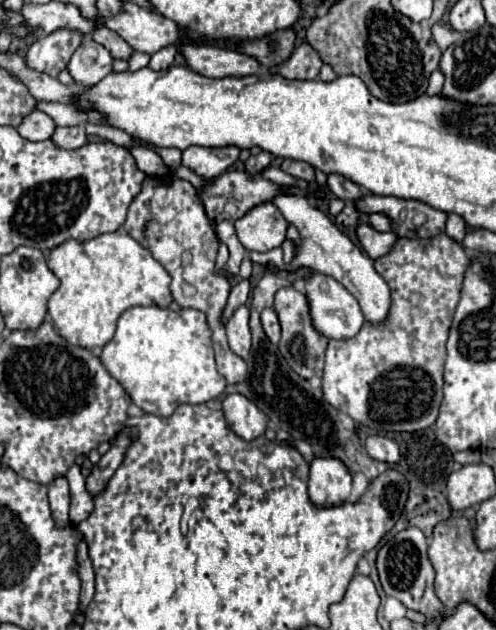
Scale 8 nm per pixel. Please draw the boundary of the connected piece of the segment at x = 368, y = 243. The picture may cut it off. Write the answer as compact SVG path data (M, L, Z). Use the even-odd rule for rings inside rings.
M361 224L357 228L357 236L359 236L363 250L369 254L371 260L385 256L393 248L393 244L399 240L399 236L395 232L377 232L369 224Z

